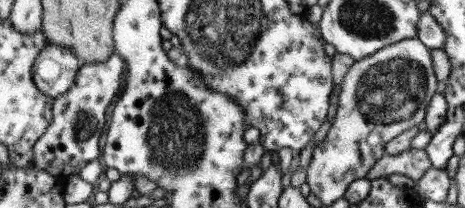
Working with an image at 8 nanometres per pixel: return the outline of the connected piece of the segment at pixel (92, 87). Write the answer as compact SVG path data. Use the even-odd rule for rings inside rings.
M114 54L103 63L89 63L80 69L76 85L54 100L54 120L45 135L35 145L33 164L51 175L68 177L80 174L83 167L95 159L101 159L101 137L107 123L107 109L117 97L121 85L121 73L129 71L127 61Z

